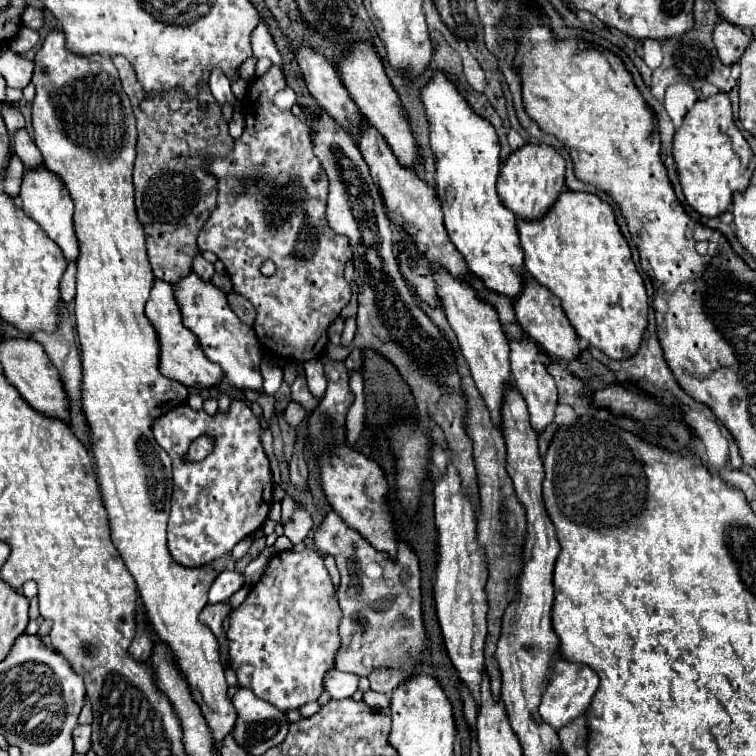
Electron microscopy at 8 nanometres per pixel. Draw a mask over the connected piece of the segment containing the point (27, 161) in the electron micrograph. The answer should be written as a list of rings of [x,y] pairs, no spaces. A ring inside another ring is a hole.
[[[26,129],[16,133],[16,137],[14,137],[14,149],[16,149],[16,155],[22,159],[26,169],[36,169],[36,165],[38,167],[42,165],[42,155],[36,149],[34,141],[30,139],[30,135],[26,133]]]

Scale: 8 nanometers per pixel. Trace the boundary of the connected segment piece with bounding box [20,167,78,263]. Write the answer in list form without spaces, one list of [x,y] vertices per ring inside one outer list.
[[[40,167],[36,171],[24,171],[22,177],[22,191],[20,191],[20,199],[22,199],[22,209],[44,229],[44,233],[60,247],[66,263],[72,263],[78,259],[78,239],[74,235],[74,227],[72,227],[72,213],[74,213],[74,205],[72,199],[68,197],[68,191],[64,189],[64,185],[60,185],[60,179],[52,173],[48,173],[46,167]]]

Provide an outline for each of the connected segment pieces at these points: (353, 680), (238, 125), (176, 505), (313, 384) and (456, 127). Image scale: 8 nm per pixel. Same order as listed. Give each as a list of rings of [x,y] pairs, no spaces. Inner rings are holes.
[[[332,669],[326,675],[324,683],[326,683],[326,691],[332,695],[332,699],[346,699],[346,697],[352,697],[352,693],[358,689],[358,675]]]
[[[236,111],[236,113],[232,115],[230,123],[228,123],[228,133],[230,133],[234,139],[238,139],[238,137],[242,135],[242,131],[244,131],[244,117],[242,117],[240,111]]]
[[[232,401],[230,411],[228,411],[226,415],[216,413],[214,417],[206,415],[204,411],[192,411],[188,405],[180,405],[180,407],[168,411],[164,417],[158,417],[158,419],[154,421],[154,439],[160,443],[160,447],[162,447],[162,449],[170,455],[170,459],[174,461],[174,467],[172,467],[172,485],[174,485],[174,487],[172,487],[170,519],[168,519],[168,549],[170,549],[172,557],[174,557],[180,565],[184,565],[184,567],[200,567],[200,565],[208,565],[208,563],[212,563],[214,559],[218,559],[218,557],[230,553],[232,547],[234,547],[238,541],[250,537],[254,531],[260,529],[260,525],[264,525],[264,521],[266,521],[266,517],[268,517],[268,511],[270,511],[270,505],[272,505],[272,487],[274,487],[274,483],[272,483],[272,473],[270,473],[268,457],[266,457],[266,453],[264,453],[264,449],[262,449],[262,445],[260,445],[260,421],[254,417],[254,413],[250,411],[250,407],[248,407],[244,401]],[[202,435],[210,435],[210,437],[214,439],[214,449],[212,449],[212,453],[210,453],[206,459],[202,459],[202,461],[196,461],[196,463],[184,463],[182,457],[186,455],[190,443],[192,443],[194,439],[202,437]]]
[[[320,359],[306,361],[306,381],[308,381],[312,395],[320,399],[326,391],[326,375],[324,375],[324,367],[322,367]]]
[[[436,73],[432,77],[432,81],[428,83],[428,87],[424,87],[422,101],[424,101],[428,123],[430,123],[430,145],[432,145],[434,157],[436,157],[436,185],[438,185],[436,195],[442,205],[444,227],[450,235],[450,241],[462,253],[470,273],[474,277],[478,277],[486,289],[514,301],[522,293],[520,289],[524,287],[526,269],[524,269],[524,251],[520,247],[520,239],[518,239],[516,223],[514,223],[516,217],[508,207],[504,207],[504,203],[500,201],[500,197],[496,193],[496,179],[498,179],[498,171],[500,171],[498,135],[486,119],[478,117],[470,109],[470,105],[464,101],[464,97],[456,91],[456,87],[442,73]]]

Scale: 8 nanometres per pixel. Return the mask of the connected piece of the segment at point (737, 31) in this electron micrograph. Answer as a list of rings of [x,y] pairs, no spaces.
[[[726,21],[718,23],[714,29],[714,45],[718,51],[718,57],[724,65],[734,65],[740,61],[742,53],[752,41],[750,31],[742,31],[740,27],[734,27]]]

